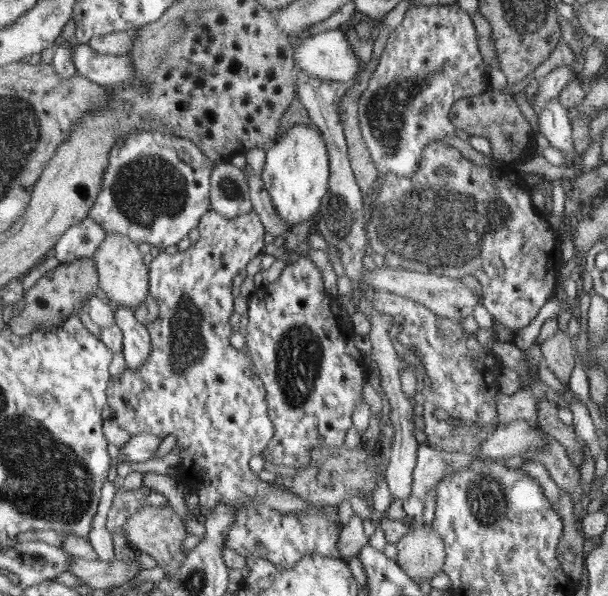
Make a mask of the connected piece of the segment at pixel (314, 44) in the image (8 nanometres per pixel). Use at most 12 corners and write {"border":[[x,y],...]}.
{"border":[[340,29],[293,47],[296,69],[334,83],[360,69]]}

